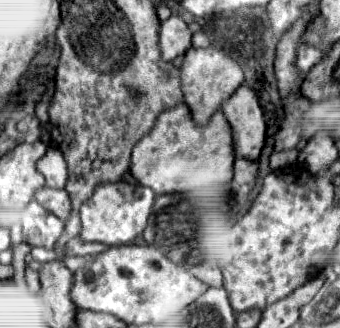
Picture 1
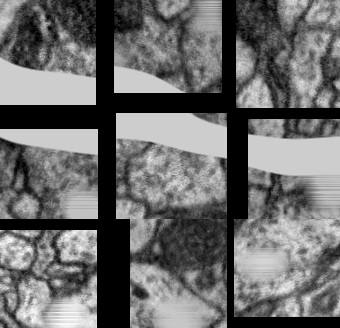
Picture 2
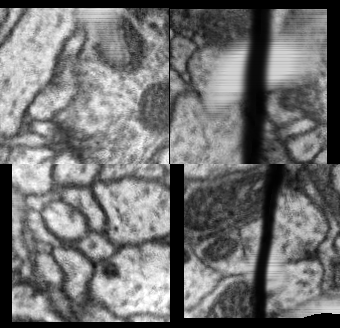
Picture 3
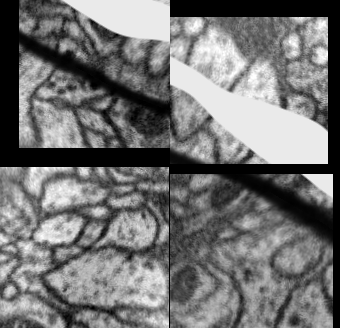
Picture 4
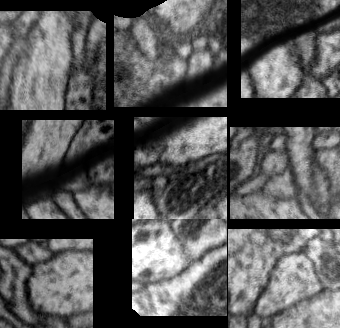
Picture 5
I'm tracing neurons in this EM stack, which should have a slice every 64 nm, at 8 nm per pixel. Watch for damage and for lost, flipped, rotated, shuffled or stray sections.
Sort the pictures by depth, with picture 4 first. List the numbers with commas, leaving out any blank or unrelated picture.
4, 5, 3, 1, 2

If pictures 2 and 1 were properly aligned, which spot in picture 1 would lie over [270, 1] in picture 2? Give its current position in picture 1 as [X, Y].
[254, 25]

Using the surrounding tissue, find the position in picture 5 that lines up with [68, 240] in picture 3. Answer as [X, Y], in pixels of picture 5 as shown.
[9, 243]

